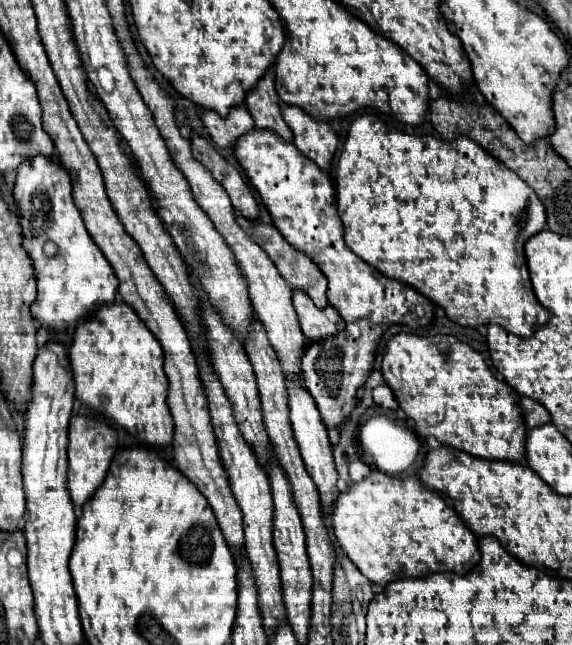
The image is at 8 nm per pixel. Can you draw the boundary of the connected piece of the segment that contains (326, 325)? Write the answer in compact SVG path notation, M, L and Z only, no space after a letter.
M294 291L292 301L300 319L300 327L310 341L336 337L340 333L340 323L344 331L344 321L336 313L336 309L332 309L330 305L326 309L318 309L312 303L312 299L306 297L302 291Z

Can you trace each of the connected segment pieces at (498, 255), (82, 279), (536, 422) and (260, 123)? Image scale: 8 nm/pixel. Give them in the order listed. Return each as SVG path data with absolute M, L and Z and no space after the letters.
M368 113L360 115L350 125L350 133L348 133L348 139L344 143L344 149L342 149L342 155L338 161L336 203L338 203L338 215L344 225L346 245L358 257L362 257L368 265L378 269L382 275L406 283L408 287L416 289L418 293L422 293L424 297L428 297L430 301L440 305L446 311L448 319L452 319L454 323L464 325L464 327L478 327L478 325L494 323L518 337L532 337L534 331L548 321L550 311L538 303L538 299L532 291L530 275L528 275L528 267L526 267L526 255L524 255L524 243L532 235L540 233L540 229L544 229L544 225L546 225L544 205L540 203L536 193L512 169L508 169L506 165L496 161L490 153L480 149L480 145L476 145L476 141L468 141L468 137L458 137L456 145L448 145L446 141L440 141L436 137L418 137L418 135L408 135L398 129L392 129L386 123L382 123L376 115L368 115Z
M36 155L30 161L24 161L18 167L16 185L14 185L14 201L24 233L24 249L30 253L30 259L36 267L36 281L38 281L38 297L32 303L32 315L40 319L40 323L52 327L52 329L68 329L76 327L82 319L86 319L90 313L96 311L96 307L104 303L112 303L118 279L112 269L112 265L106 261L90 233L86 231L86 225L82 221L82 215L72 199L72 185L70 175L64 173L62 165L52 161L50 157Z
M522 397L520 405L522 405L522 411L524 411L524 419L526 419L528 429L534 429L534 427L540 427L540 425L550 423L550 413L546 411L544 405L536 403L530 397Z
M270 69L266 77L258 83L258 87L248 93L246 107L254 117L256 129L270 129L278 133L284 141L294 139L290 127L282 119L282 101L274 89L274 69Z

